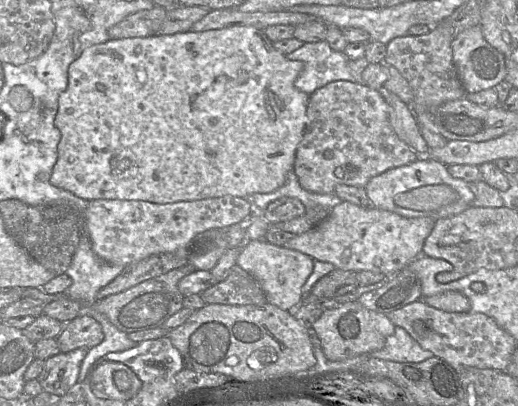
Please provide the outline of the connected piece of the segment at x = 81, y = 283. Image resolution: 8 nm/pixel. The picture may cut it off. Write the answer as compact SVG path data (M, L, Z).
M86 232L65 272L72 279L72 284L64 294L78 300L83 306L92 306L97 301L97 293L112 282L124 268L100 259L94 253Z

